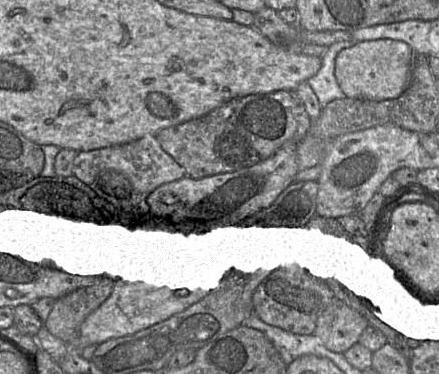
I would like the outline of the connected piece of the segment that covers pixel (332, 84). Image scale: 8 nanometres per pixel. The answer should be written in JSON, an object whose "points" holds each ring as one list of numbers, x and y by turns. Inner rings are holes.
{"points":[[351,39,328,46,327,51,321,57,322,63,319,71,307,80,322,108,333,100,346,97,334,74,335,60,340,51,355,43,357,42]]}

